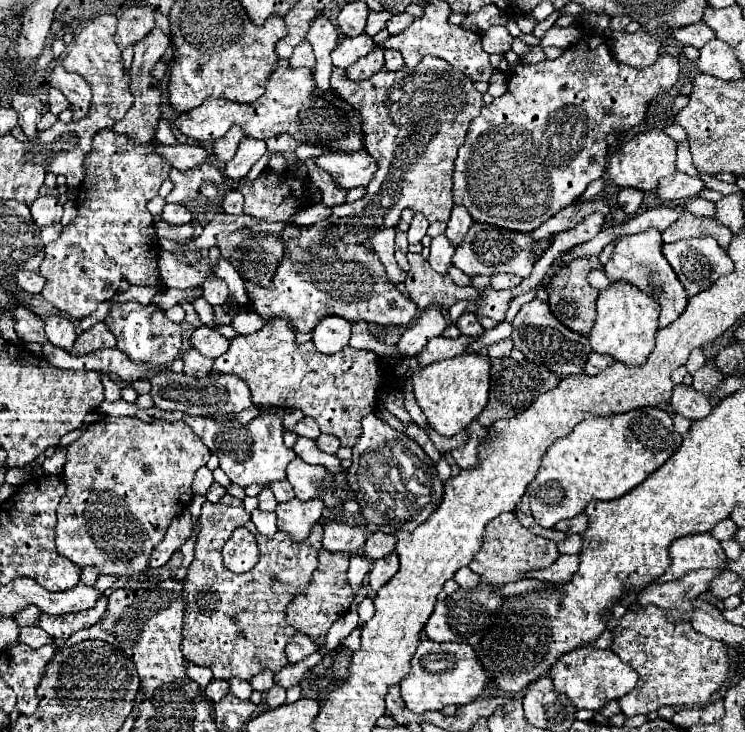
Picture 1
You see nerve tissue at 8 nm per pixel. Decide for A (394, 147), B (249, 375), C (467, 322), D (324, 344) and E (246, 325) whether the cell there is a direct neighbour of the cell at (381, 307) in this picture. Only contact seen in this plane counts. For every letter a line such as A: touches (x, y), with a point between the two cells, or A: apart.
A: touches (301, 247)
B: touches (276, 317)
C: apart
D: touches (329, 316)
E: touches (255, 313)

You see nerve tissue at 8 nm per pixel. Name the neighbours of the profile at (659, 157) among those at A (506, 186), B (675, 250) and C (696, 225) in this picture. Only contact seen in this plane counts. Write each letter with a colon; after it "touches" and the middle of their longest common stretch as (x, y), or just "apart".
A: touches (606, 164)
B: apart
C: apart

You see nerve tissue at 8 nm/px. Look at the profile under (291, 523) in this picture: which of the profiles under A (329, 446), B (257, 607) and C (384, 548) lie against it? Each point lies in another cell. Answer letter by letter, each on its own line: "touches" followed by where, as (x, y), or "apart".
A: apart
B: touches (303, 538)
C: apart

